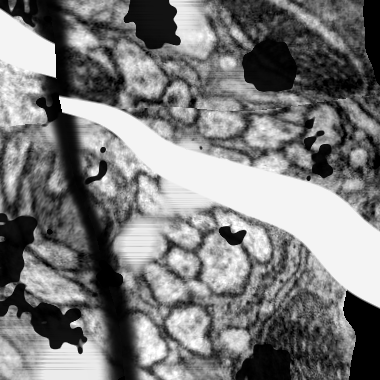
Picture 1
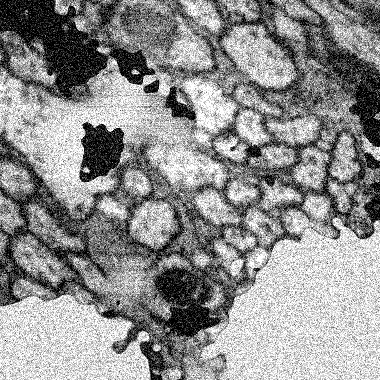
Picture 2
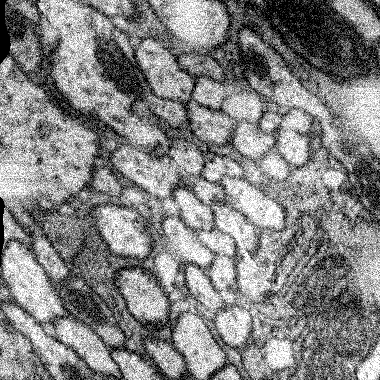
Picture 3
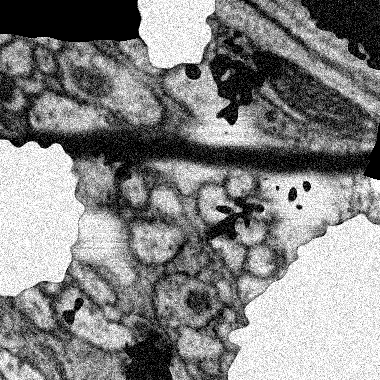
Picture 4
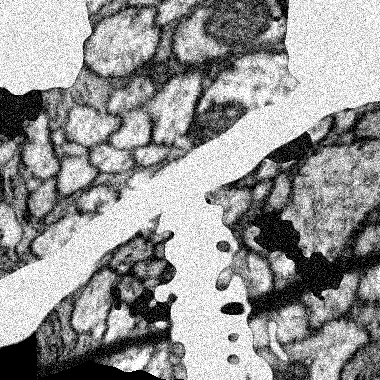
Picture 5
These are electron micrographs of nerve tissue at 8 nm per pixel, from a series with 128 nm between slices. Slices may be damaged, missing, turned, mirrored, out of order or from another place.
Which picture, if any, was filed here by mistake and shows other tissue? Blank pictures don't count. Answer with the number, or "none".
none

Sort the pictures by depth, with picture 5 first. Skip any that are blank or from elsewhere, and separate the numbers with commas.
5, 2, 4, 1, 3

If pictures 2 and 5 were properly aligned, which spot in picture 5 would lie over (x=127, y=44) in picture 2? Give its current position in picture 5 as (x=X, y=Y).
(x=277, y=38)

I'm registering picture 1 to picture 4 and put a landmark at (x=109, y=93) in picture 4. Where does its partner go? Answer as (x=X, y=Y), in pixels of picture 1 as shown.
(x=103, y=10)

